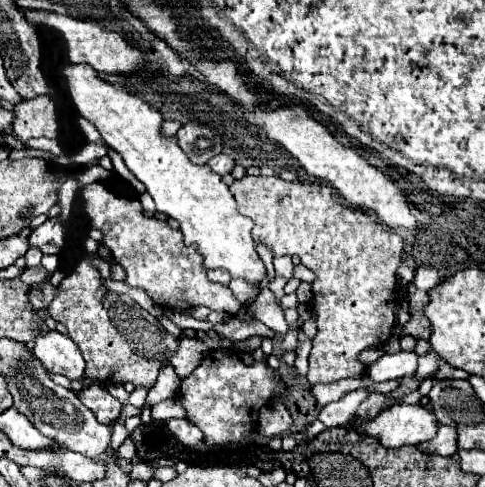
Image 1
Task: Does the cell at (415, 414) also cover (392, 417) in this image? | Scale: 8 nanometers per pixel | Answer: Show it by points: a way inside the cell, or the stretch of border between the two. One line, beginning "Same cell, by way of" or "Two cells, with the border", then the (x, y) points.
Same cell, by way of (402, 414)

